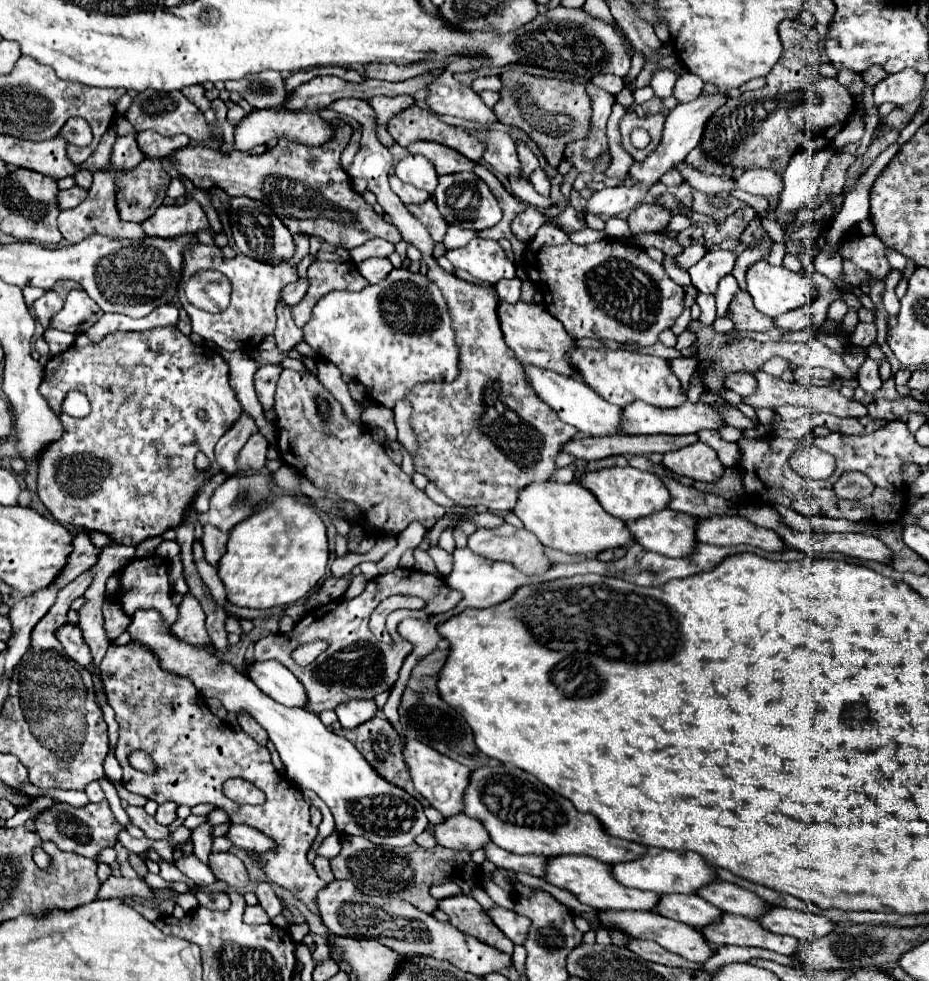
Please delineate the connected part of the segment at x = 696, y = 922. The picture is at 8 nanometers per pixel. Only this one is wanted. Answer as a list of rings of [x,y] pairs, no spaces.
[[[661,895],[653,911],[695,929],[703,927],[703,923],[719,919],[721,915],[715,905],[707,903],[705,899],[699,899],[697,895]]]

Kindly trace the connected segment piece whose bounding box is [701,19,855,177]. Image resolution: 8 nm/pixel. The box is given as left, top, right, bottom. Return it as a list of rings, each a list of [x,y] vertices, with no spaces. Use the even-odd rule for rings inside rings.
[[[787,19],[779,23],[779,37],[783,43],[781,59],[775,63],[775,67],[767,75],[767,85],[757,91],[747,91],[739,97],[729,97],[725,105],[721,105],[713,117],[705,125],[705,133],[701,139],[701,149],[709,157],[713,157],[717,163],[725,167],[741,167],[743,171],[749,169],[773,169],[779,177],[783,175],[785,167],[789,165],[789,159],[795,151],[801,147],[811,147],[811,151],[827,149],[833,143],[833,137],[845,127],[845,123],[853,115],[853,97],[851,93],[839,85],[835,79],[827,79],[819,73],[819,51],[821,51],[821,39],[815,29],[805,27],[799,19]]]

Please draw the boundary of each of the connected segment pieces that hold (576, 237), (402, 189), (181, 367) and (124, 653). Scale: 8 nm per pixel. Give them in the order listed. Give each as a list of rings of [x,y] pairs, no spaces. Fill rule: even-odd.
[[[585,229],[585,231],[569,235],[569,239],[573,243],[591,243],[591,241],[597,241],[597,239],[603,239],[603,237],[605,237],[603,231],[593,231],[593,229]]]
[[[395,175],[389,177],[389,183],[391,183],[391,191],[407,205],[407,203],[425,203],[429,199],[429,193],[427,191],[421,191],[421,189],[415,189],[407,183],[401,183]]]
[[[155,327],[151,331],[141,331],[141,333],[115,331],[115,333],[109,333],[107,337],[103,337],[99,343],[93,343],[87,337],[87,333],[81,333],[81,335],[77,335],[75,343],[67,351],[63,351],[61,355],[55,355],[45,365],[45,377],[43,377],[43,383],[39,385],[39,393],[45,397],[49,407],[57,413],[57,417],[61,419],[63,429],[65,429],[61,439],[51,443],[51,445],[47,445],[37,457],[37,467],[39,467],[39,477],[37,477],[39,489],[37,489],[37,493],[39,493],[39,499],[43,501],[43,505],[51,511],[51,515],[59,523],[71,523],[75,527],[107,533],[111,539],[115,539],[115,541],[119,541],[123,545],[137,545],[137,543],[141,543],[147,537],[163,535],[167,529],[173,529],[173,527],[183,523],[183,511],[189,507],[189,503],[191,503],[197,487],[201,485],[201,481],[211,477],[211,475],[215,475],[215,473],[219,473],[219,465],[215,463],[215,457],[213,457],[215,443],[227,431],[227,427],[231,427],[239,419],[239,415],[243,413],[243,409],[241,409],[239,401],[235,399],[235,393],[233,393],[231,385],[229,385],[229,365],[225,363],[225,359],[215,349],[209,349],[205,345],[193,345],[191,339],[187,335],[183,335],[177,327]],[[73,389],[85,393],[89,397],[89,401],[91,401],[91,413],[85,419],[73,419],[73,417],[69,417],[69,415],[65,415],[61,411],[61,403],[63,403],[67,391],[73,391]],[[199,409],[203,409],[207,413],[205,421],[199,421],[195,417],[195,413]],[[197,451],[203,451],[209,457],[209,469],[199,471],[195,467]]]
[[[129,643],[123,647],[111,645],[107,655],[101,661],[101,675],[103,675],[107,703],[113,707],[115,719],[119,723],[119,743],[117,743],[115,757],[123,769],[123,779],[121,779],[123,787],[159,805],[167,801],[173,801],[177,805],[189,805],[189,807],[197,803],[209,803],[209,805],[215,805],[217,809],[223,809],[229,815],[231,823],[243,823],[265,833],[267,837],[273,839],[275,849],[259,853],[257,859],[251,857],[253,865],[261,869],[269,881],[289,891],[295,891],[307,903],[315,899],[317,891],[325,887],[325,883],[317,877],[313,863],[309,863],[307,859],[307,851],[313,839],[317,837],[317,827],[313,827],[309,821],[309,803],[303,799],[299,787],[295,787],[293,783],[289,783],[285,777],[281,777],[275,771],[271,763],[271,753],[265,747],[259,747],[249,735],[243,735],[241,731],[231,729],[225,721],[215,717],[209,711],[209,707],[203,703],[203,697],[199,695],[199,691],[195,691],[195,685],[189,679],[175,679],[175,675],[167,675],[167,671],[163,671],[159,663],[155,663],[155,657],[151,655],[151,651],[147,651],[145,647],[139,647],[137,643]],[[135,749],[147,751],[153,757],[153,761],[157,761],[155,775],[145,775],[145,773],[131,769],[127,755]],[[229,777],[241,777],[253,783],[257,789],[265,793],[267,797],[265,803],[253,807],[253,805],[239,805],[239,803],[229,801],[223,793],[223,783]]]

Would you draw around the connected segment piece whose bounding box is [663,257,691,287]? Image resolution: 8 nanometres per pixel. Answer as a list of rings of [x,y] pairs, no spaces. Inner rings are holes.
[[[665,257],[665,259],[663,259],[663,267],[665,267],[667,275],[669,275],[677,285],[685,287],[685,285],[689,285],[689,283],[691,283],[689,271],[687,271],[687,269],[683,269],[683,267],[679,267],[679,265],[675,263],[675,259],[673,259],[673,257]]]

